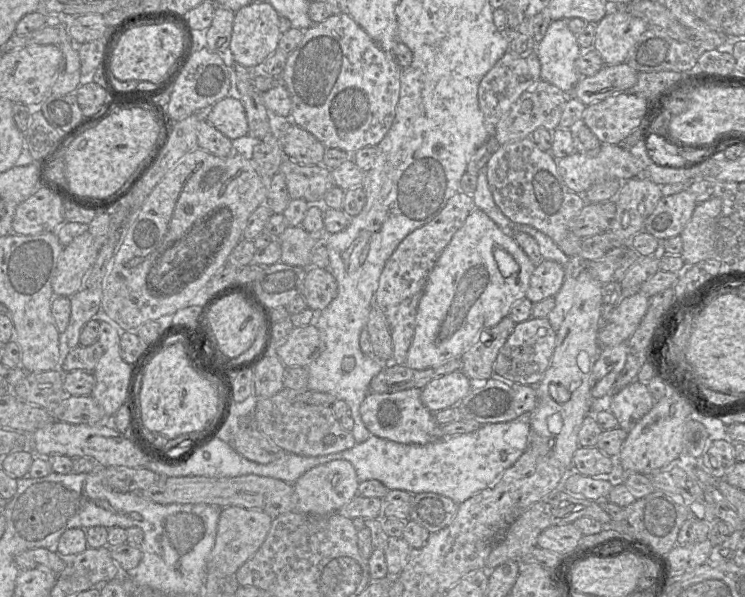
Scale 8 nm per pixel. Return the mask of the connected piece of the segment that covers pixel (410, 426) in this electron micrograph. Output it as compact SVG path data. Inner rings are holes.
M411 388L394 393L369 393L362 402L359 412L364 425L373 436L411 445L425 445L437 440L434 438L434 431L437 427L434 413L422 403L421 389L419 388Z

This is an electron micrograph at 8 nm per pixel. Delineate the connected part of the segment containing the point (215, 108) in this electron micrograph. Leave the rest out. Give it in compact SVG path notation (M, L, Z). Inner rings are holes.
M226 96L219 100L203 113L202 118L230 140L248 135L245 109L237 96Z

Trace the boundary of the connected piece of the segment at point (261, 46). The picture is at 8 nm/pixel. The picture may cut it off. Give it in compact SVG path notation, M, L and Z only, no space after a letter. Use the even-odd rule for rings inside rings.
M270 3L251 4L235 12L229 52L235 62L252 69L267 60L278 48L283 33L279 30L280 16Z

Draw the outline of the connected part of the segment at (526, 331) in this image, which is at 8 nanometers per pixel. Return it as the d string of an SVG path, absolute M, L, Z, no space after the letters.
M547 317L530 318L516 324L514 330L499 350L491 378L536 386L548 369L556 344L556 331Z

